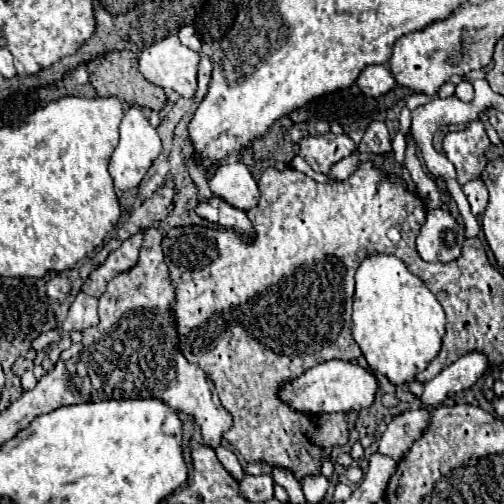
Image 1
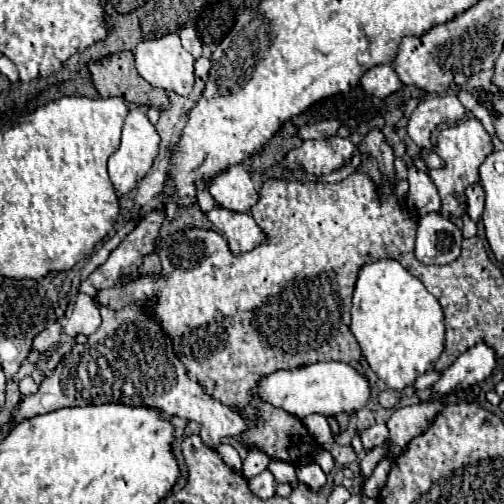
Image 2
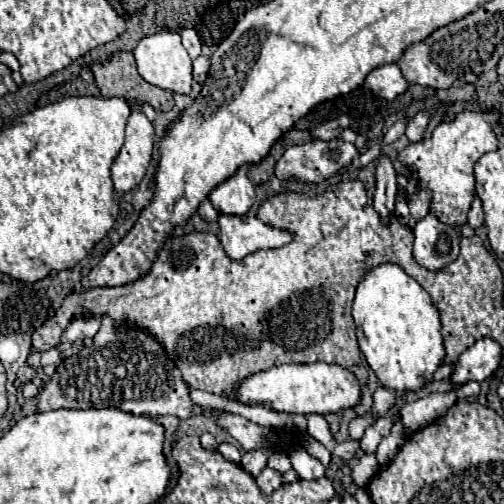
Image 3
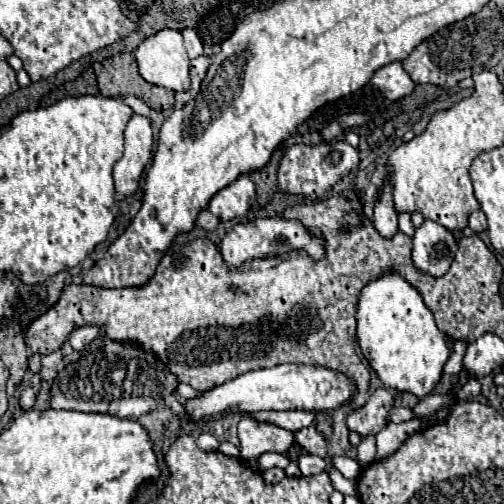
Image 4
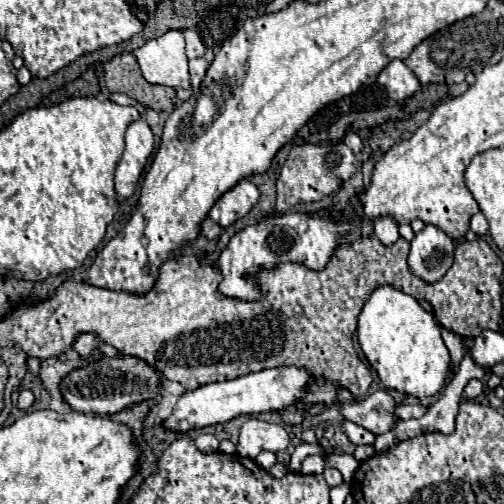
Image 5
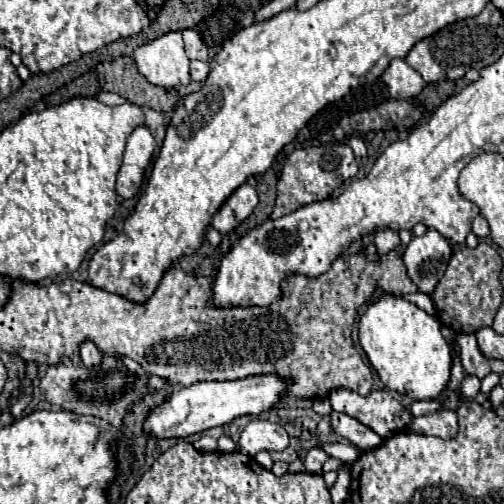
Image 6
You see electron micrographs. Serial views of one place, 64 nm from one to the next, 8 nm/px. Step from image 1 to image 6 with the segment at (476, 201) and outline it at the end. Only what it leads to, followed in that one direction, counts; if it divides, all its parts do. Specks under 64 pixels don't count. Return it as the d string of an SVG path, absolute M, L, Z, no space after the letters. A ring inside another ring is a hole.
M476 216L476 218L474 218L472 232L474 232L478 238L486 238L486 236L490 234L490 228L488 228L488 222L486 222L484 216Z

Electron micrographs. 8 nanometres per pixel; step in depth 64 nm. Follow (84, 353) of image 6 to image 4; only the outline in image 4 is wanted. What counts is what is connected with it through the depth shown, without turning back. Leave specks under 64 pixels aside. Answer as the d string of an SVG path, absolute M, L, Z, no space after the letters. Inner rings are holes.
M78 326L72 330L68 342L74 350L84 350L98 336L98 326Z

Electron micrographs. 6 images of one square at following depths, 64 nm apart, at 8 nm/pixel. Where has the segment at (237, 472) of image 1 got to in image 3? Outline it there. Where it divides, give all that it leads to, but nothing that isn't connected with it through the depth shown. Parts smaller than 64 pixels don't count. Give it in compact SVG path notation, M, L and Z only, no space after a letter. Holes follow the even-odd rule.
M220 444L218 446L218 452L228 460L228 462L232 462L232 464L240 464L240 452L232 446L232 444Z

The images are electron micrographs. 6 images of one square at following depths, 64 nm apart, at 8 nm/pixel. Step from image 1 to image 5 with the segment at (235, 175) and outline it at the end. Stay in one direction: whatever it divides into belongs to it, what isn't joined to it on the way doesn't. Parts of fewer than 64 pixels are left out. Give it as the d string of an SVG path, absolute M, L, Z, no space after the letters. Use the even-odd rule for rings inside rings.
M244 178L214 202L208 216L226 228L234 224L238 218L246 216L256 202L258 202L258 188Z

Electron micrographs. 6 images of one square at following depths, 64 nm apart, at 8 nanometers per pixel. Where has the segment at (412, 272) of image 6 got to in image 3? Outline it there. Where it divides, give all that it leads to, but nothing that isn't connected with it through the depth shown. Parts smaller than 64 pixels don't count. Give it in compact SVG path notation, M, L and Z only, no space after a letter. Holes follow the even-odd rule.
M428 214L414 226L414 258L428 270L440 270L460 254L460 234Z

